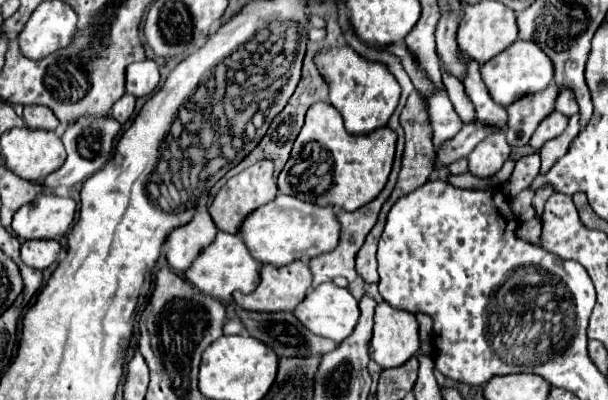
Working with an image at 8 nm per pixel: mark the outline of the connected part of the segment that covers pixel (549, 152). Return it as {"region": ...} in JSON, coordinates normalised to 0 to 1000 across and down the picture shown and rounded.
{"region":[[[951,285],[938,290],[934,325],[931,325],[924,340],[918,340],[918,345],[911,345],[911,350],[905,350],[901,360],[891,365],[891,415],[888,415],[888,435],[901,435],[901,425],[914,410],[914,395],[921,395],[921,390],[931,385],[938,355],[947,345],[947,335],[951,335],[951,325],[954,325],[951,295],[954,295]]]}

